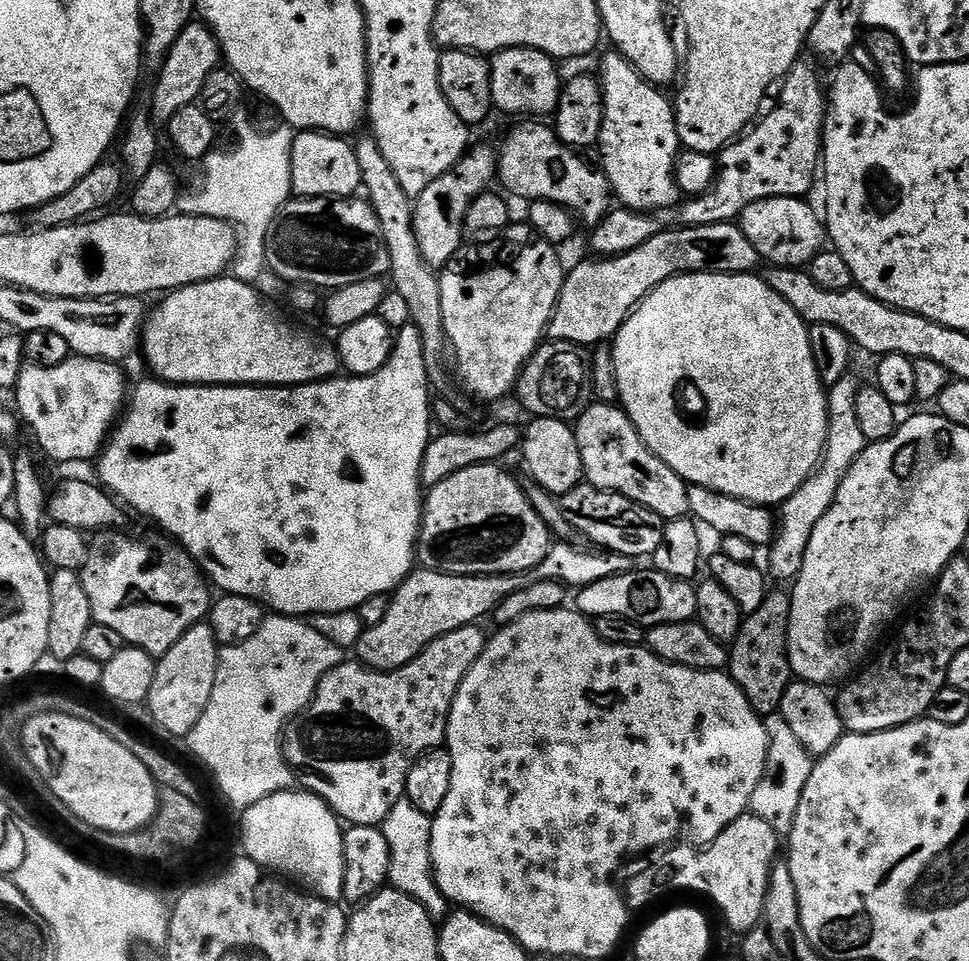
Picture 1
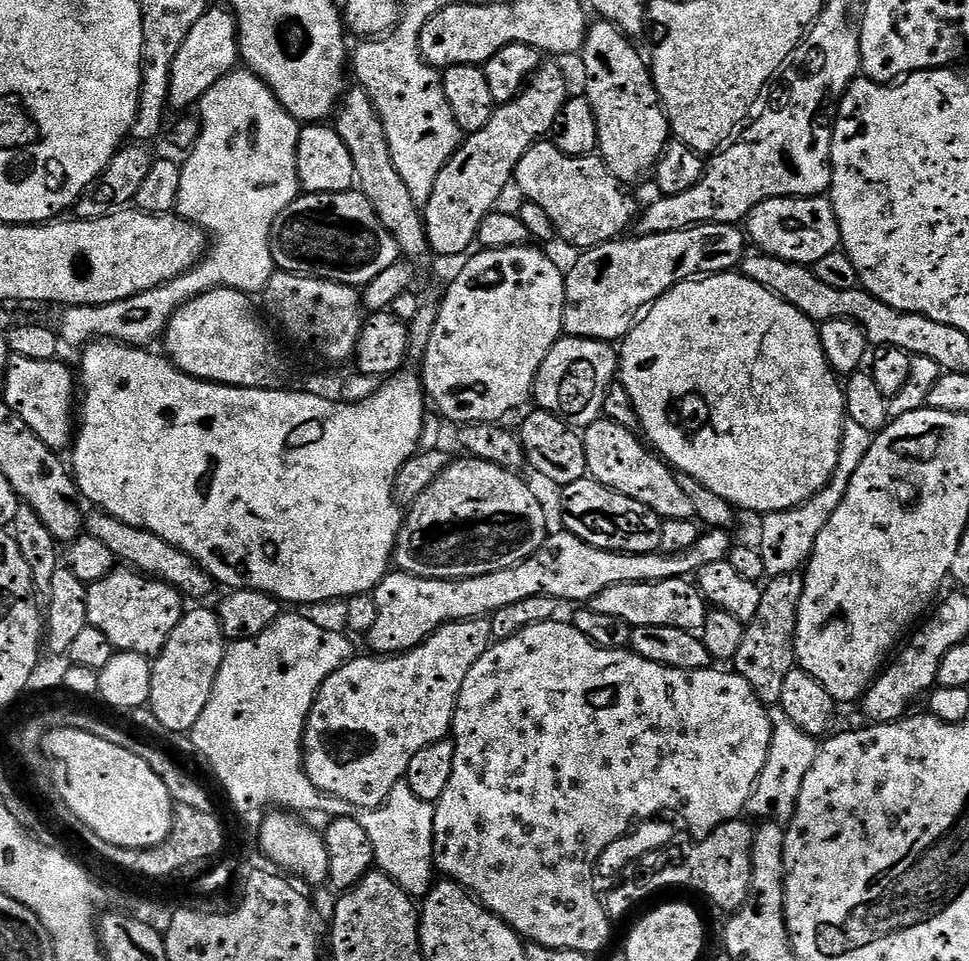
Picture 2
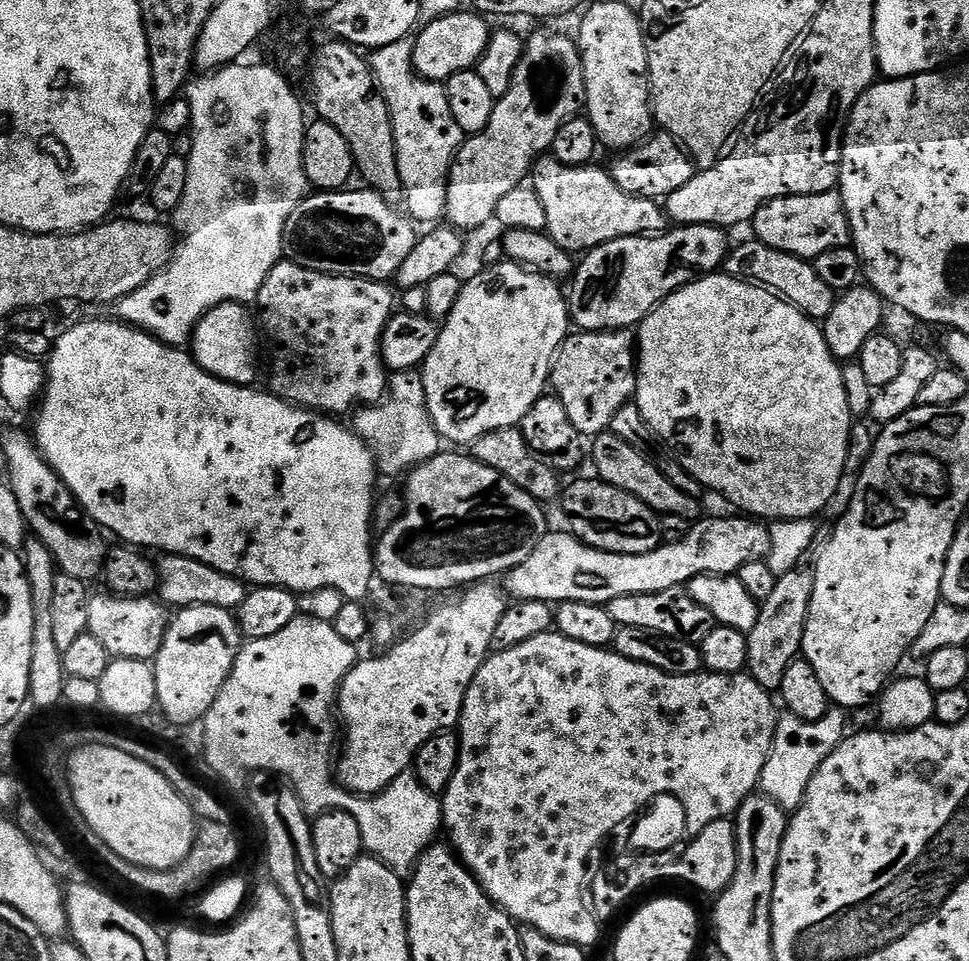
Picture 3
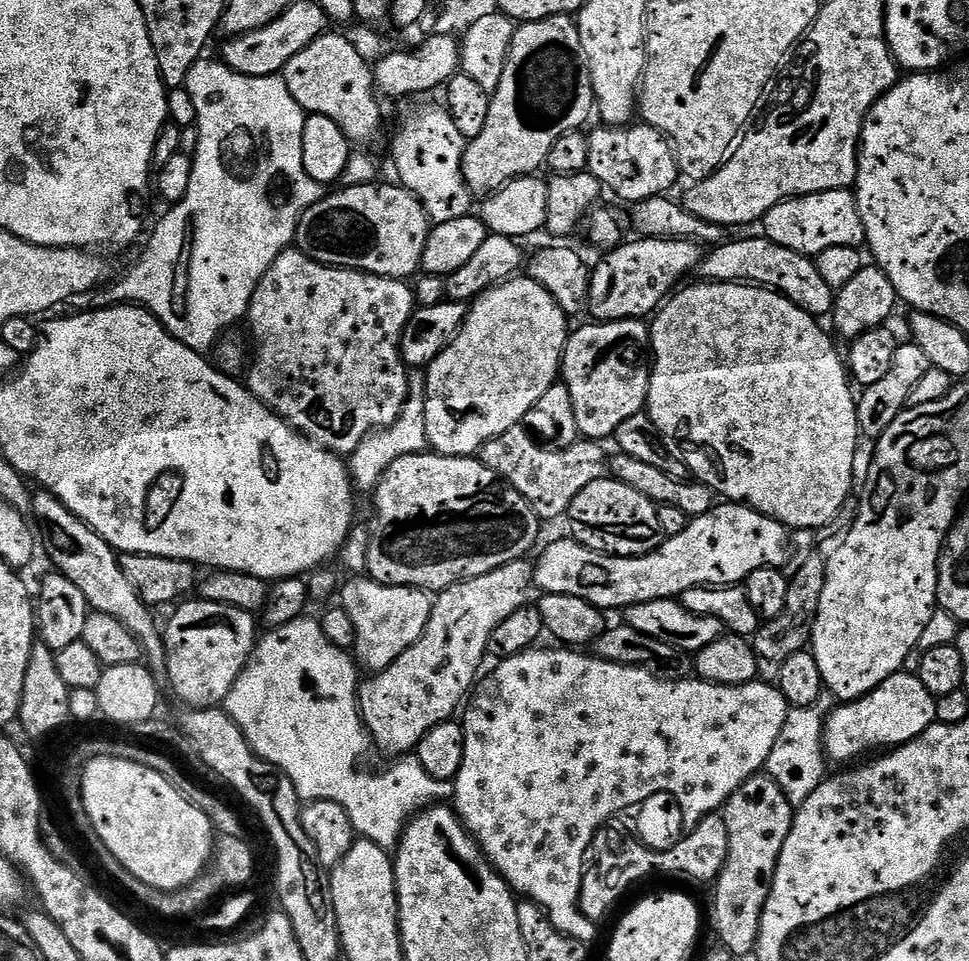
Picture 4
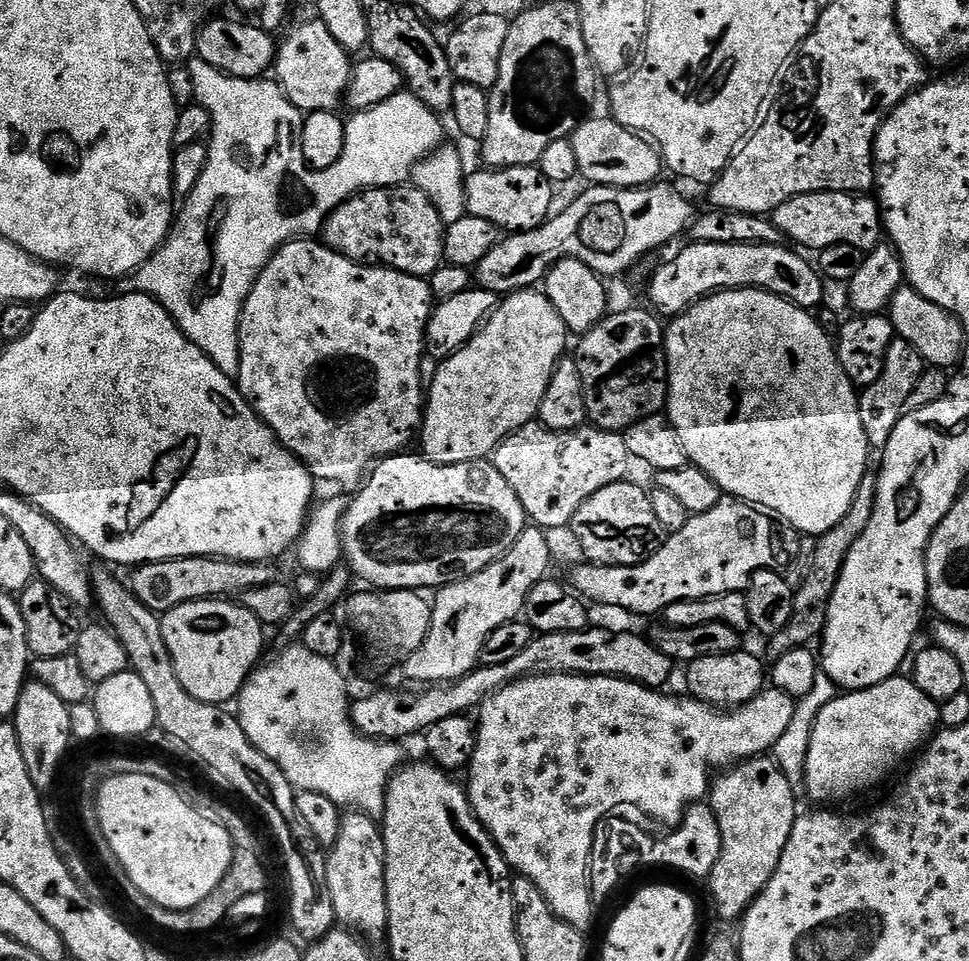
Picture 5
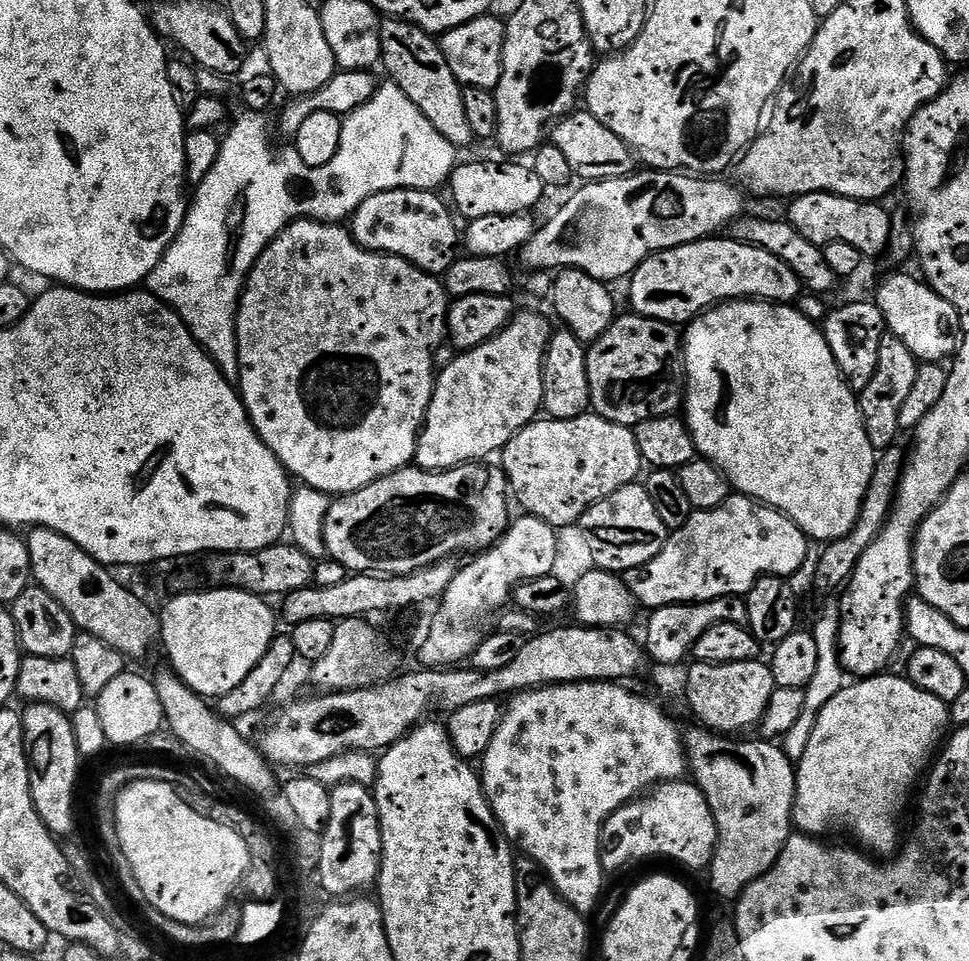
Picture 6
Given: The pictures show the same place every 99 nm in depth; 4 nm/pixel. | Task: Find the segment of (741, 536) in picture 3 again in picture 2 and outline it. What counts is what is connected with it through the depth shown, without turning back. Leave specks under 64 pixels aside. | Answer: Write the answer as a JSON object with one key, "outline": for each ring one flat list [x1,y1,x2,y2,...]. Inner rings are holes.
{"outline":[[713,528,705,531,701,535,700,539,696,541,693,548,688,548,684,552,678,552,675,554,657,554,656,552,647,552,646,554,634,554,633,552,607,552,601,548,595,548,590,546,582,538,578,538,574,533,567,530,559,530,560,532,553,531,545,540,544,545,538,549,530,558,526,558,521,564,515,564,510,566,506,570,498,570,497,572,491,572,490,574,482,574,481,576,471,576,470,578,462,578,461,580,439,580,438,578,422,578,421,576,415,576,409,572,402,572,399,570,389,571,387,576,382,578,382,582,374,589,374,597,377,604,377,617,375,619,374,626,370,627,367,632,366,641,373,653,377,656,400,656,404,652,414,650,418,645,422,643,426,638,430,638,440,628,444,628,448,624,456,624,460,620,479,620,481,618,491,617,493,612,502,610,502,606,510,606,513,602,522,602,526,598,534,598,535,596,553,596,558,601,567,602,567,600,584,600,580,602,590,602,598,594,602,594,602,590,606,590,610,586,618,586,619,584,625,584,626,582,658,582,659,580,679,580,681,578,691,577,693,574,699,573,702,566,710,566,710,562,722,562,728,559,728,552,732,549,734,543,733,537,728,537,729,533,722,528]]}

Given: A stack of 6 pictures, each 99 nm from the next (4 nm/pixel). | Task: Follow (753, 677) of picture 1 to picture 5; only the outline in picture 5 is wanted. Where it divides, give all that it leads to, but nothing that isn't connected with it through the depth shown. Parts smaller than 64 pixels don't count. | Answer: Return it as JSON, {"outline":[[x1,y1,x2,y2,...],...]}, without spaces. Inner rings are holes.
{"outline":[[869,470,864,473,858,486,858,494,854,494,854,502,850,502,850,510,846,510,846,518,838,522,830,530,823,532,817,539,814,550,814,562,805,580,794,589,794,610,790,614,790,622,778,634,767,641,769,657,775,658,795,648,811,645,812,639,819,637,824,630,828,603,834,594,834,586,840,577,842,566,846,562,846,554,850,554,850,546,858,538,862,538,862,530,870,523,870,514,874,514,874,498,876,497,876,472]]}

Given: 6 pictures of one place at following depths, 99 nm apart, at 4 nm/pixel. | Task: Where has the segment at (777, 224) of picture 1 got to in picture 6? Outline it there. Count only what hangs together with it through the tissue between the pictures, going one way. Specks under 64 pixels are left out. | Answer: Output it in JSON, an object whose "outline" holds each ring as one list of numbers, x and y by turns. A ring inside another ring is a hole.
{"outline":[[811,192,805,196,795,197,786,213,789,224,810,242,818,245,830,242,846,242,854,246,866,258,872,258,885,251,890,238,892,216,879,203,871,200,855,200,845,196,835,196,829,192]]}

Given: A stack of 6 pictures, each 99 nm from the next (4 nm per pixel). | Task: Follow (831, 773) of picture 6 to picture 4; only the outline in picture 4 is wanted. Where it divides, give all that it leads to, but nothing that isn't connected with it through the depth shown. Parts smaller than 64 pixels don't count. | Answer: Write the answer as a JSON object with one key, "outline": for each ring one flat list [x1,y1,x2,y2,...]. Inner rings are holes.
{"outline":[[901,670,886,678,873,692,833,707,824,724,824,750,829,761,856,762,877,750,898,748,935,723,936,697,922,686,919,675,911,676,908,670]]}

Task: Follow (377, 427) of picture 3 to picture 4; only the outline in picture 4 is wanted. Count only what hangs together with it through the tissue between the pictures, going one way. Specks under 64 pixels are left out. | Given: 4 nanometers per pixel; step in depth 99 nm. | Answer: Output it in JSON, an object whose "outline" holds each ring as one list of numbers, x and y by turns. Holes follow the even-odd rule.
{"outline":[[409,369,407,400,404,403,402,414,388,428,377,429,367,435,349,456,349,476,352,479,353,489,357,493,373,493,380,484,382,474,398,458,421,455,429,449,425,414,426,384,427,375,423,369]]}

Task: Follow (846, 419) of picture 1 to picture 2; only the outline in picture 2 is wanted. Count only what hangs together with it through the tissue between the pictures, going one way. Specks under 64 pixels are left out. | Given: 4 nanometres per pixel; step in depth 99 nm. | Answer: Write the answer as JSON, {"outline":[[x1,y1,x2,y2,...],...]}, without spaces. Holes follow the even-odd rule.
{"outline":[[848,420,843,428,838,466,835,467,834,474,827,486,812,496,804,505,791,508,790,511,770,512,763,515,758,547,760,553,763,554,767,577,797,572,807,563,812,555,813,544,817,541,818,534,841,505,842,498,848,492,849,480,862,462,862,458,870,450,873,439,873,433,862,430,862,426,858,426,858,422]]}

